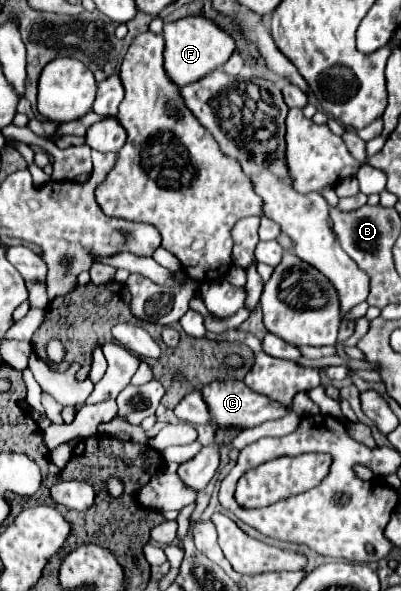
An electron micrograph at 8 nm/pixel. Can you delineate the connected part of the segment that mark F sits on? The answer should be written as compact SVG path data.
M185 17L179 21L167 23L163 29L163 37L165 37L165 53L163 53L165 71L167 71L167 77L177 87L183 87L187 83L199 81L201 77L209 75L213 69L221 67L235 49L233 39L205 17Z

